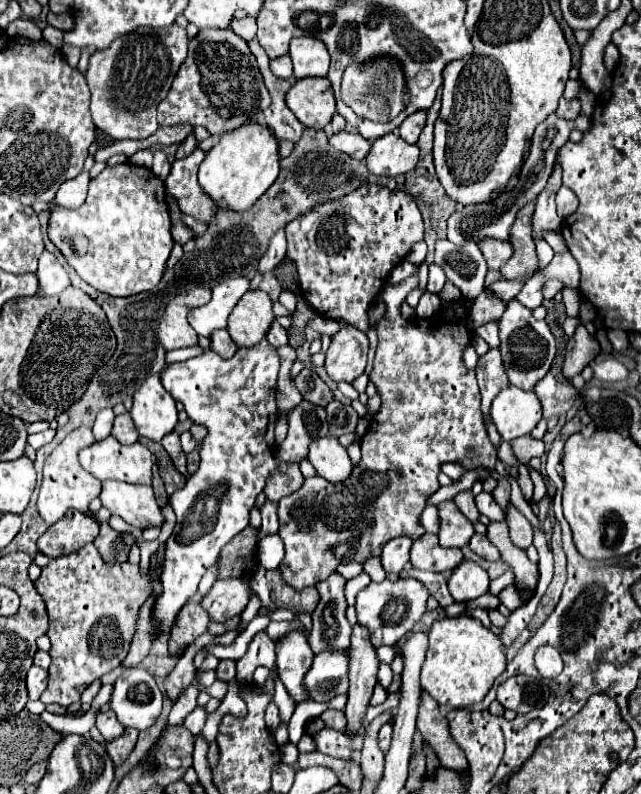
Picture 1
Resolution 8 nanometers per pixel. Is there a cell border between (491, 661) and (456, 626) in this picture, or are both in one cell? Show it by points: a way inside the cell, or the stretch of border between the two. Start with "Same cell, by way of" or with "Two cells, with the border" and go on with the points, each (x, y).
Same cell, by way of (458, 640)

